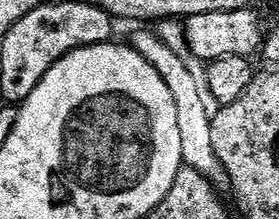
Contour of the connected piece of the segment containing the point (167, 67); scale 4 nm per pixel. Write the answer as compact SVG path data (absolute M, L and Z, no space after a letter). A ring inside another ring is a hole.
M155 32L134 34L130 45L138 55L142 55L142 59L146 59L146 63L150 63L150 67L154 67L154 71L158 71L158 75L162 75L162 83L166 83L166 87L170 87L170 95L174 95L174 108L178 114L178 131L182 134L184 165L201 173L205 180L212 182L213 186L220 187L220 184L223 186L227 182L228 173L225 172L217 157L214 145L210 143L212 126L210 109L194 84L194 77L190 75L185 58L181 54L170 51L170 47L166 47Z

